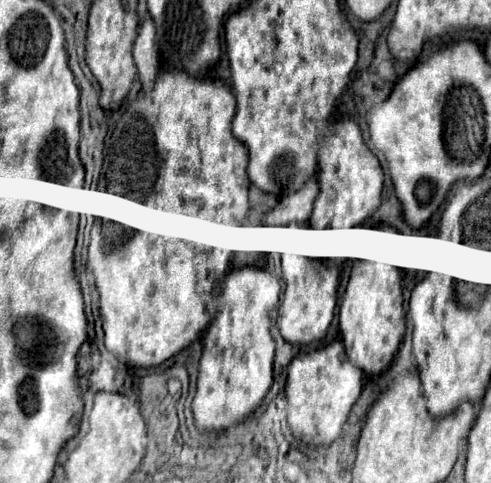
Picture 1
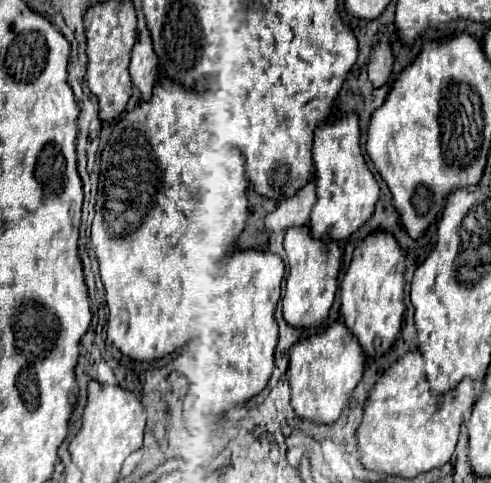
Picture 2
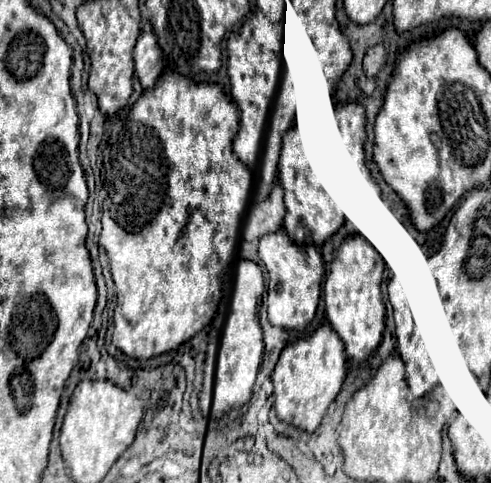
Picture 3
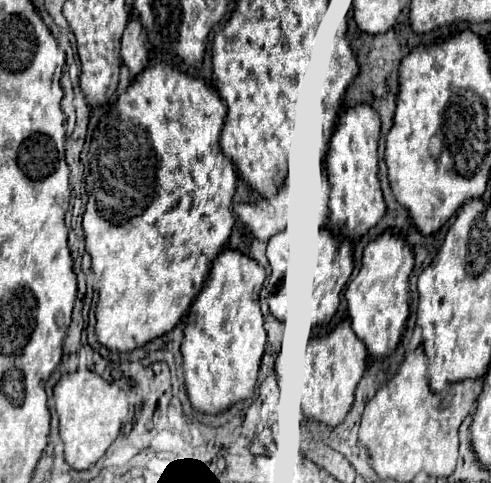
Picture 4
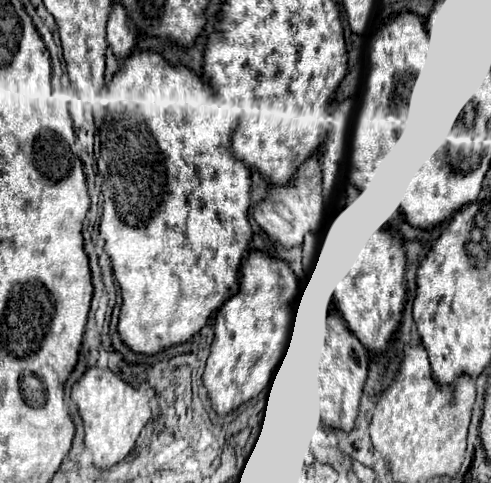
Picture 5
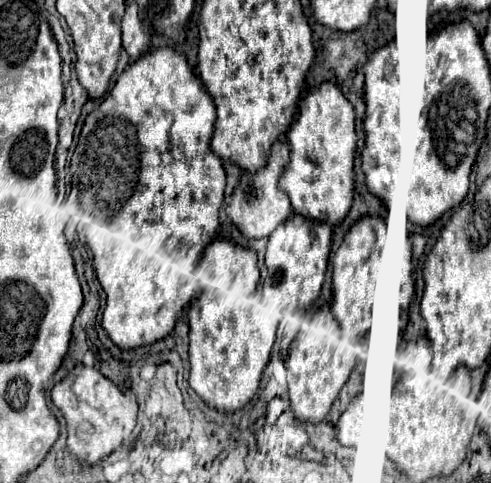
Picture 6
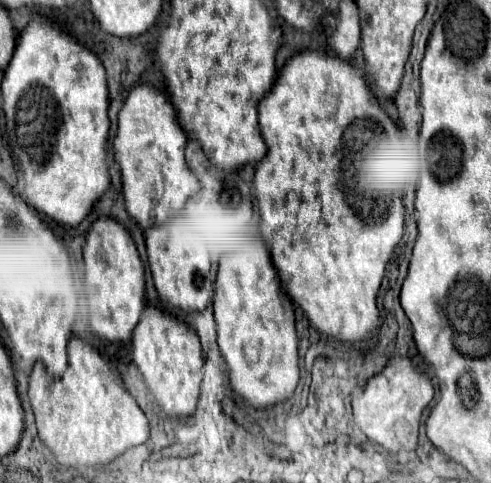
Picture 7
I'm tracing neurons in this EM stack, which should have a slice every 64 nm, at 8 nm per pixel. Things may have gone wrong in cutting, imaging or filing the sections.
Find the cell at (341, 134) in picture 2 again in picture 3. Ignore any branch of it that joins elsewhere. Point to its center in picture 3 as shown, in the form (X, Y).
(315, 207)

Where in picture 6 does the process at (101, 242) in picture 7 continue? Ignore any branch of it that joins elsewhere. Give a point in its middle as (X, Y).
(362, 266)

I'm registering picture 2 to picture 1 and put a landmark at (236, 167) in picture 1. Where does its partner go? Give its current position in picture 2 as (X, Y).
(231, 171)

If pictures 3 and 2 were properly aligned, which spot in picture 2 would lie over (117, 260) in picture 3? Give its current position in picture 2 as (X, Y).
(110, 262)

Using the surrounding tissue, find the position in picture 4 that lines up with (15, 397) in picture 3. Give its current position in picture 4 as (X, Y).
(8, 390)

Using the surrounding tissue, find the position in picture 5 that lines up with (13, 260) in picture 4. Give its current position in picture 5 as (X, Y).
(28, 260)

